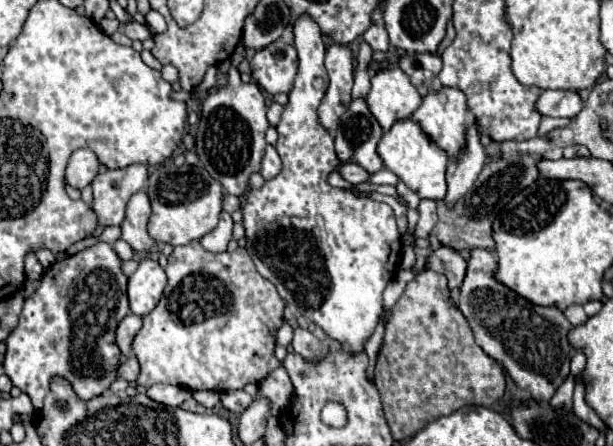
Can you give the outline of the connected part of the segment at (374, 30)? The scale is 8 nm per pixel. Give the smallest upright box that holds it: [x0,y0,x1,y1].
[362,25,390,51]

